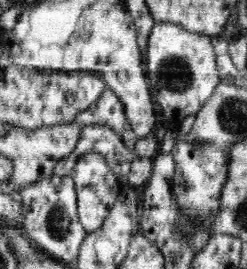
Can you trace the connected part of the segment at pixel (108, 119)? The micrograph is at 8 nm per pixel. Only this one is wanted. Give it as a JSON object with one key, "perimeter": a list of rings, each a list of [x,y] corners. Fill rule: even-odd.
{"perimeter":[[[105,88],[104,93],[88,109],[77,113],[75,121],[83,126],[102,124],[112,128],[122,136],[128,148],[133,148],[139,138],[127,123],[124,104],[110,88]]]}

